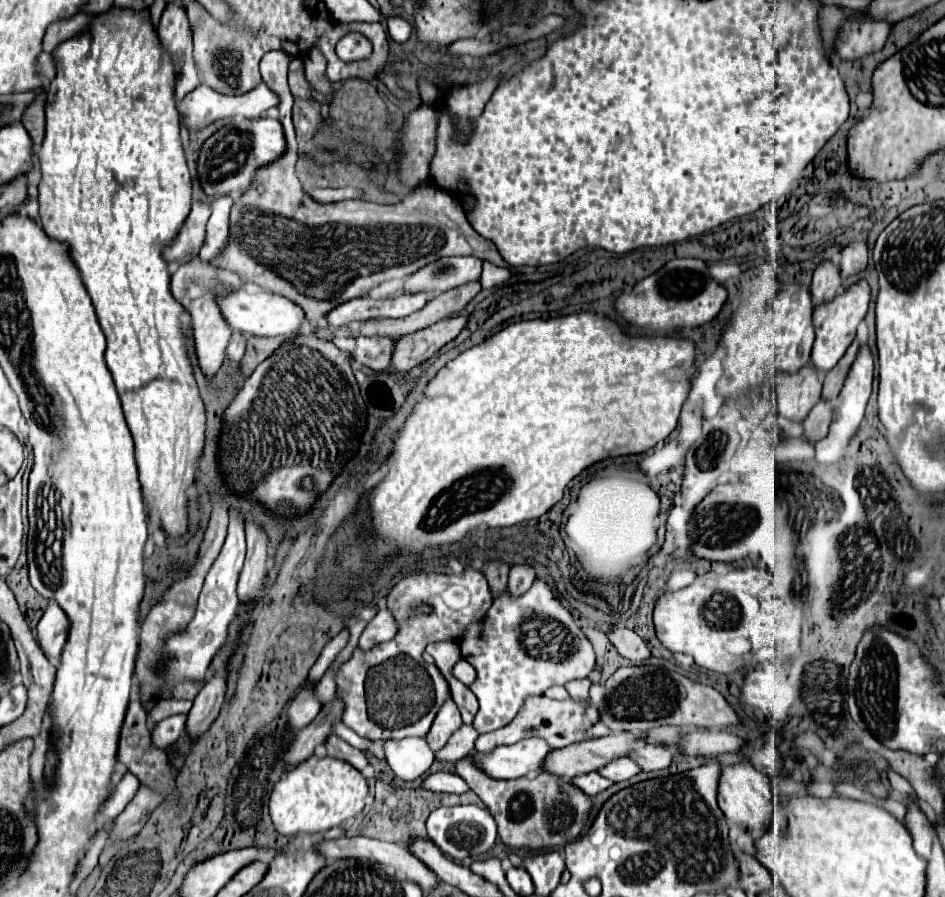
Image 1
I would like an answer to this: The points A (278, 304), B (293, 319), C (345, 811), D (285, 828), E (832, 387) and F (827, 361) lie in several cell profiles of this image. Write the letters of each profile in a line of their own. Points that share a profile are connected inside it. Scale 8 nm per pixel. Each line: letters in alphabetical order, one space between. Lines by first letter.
A B
C D
E
F

